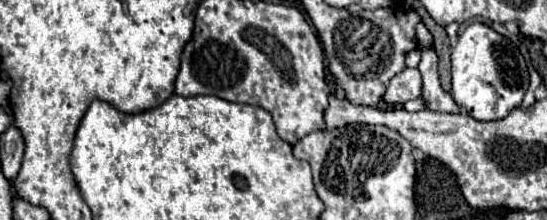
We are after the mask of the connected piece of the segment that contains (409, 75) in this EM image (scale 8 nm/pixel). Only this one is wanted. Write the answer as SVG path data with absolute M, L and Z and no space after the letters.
M403 69L389 83L383 99L391 105L403 105L409 99L417 99L421 93L421 75L417 69Z

